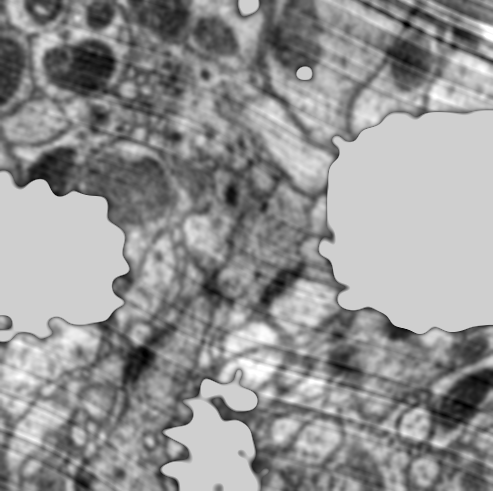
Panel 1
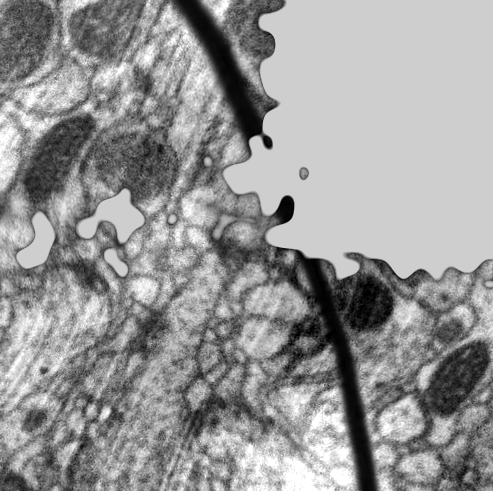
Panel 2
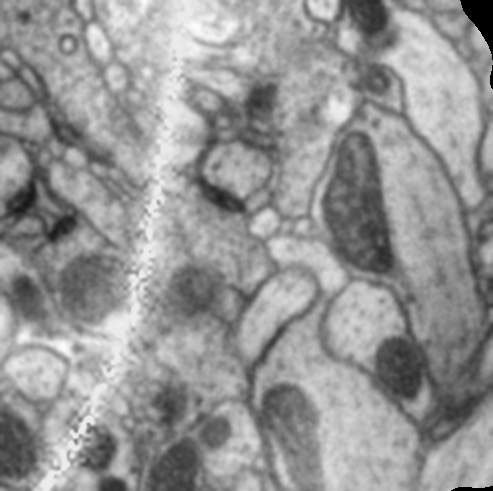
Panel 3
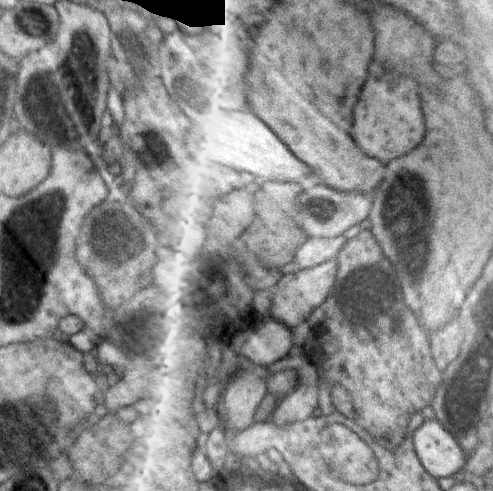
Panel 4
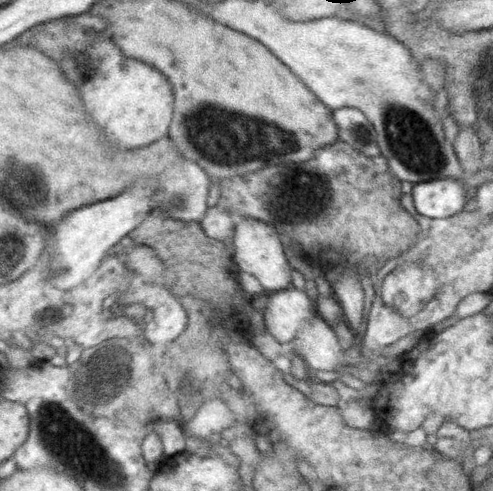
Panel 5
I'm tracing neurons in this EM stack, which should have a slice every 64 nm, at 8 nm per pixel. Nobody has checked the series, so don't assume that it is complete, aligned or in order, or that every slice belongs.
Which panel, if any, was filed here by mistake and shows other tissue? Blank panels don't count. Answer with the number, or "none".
none

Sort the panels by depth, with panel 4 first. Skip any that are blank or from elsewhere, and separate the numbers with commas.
4, 5, 2, 1, 3

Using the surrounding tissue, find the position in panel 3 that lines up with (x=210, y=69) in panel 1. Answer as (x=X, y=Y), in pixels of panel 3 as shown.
(x=203, y=403)

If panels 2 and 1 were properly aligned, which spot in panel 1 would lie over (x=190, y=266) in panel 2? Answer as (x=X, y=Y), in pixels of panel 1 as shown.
(x=182, y=309)

